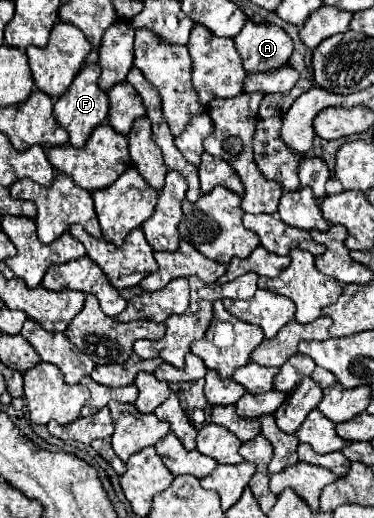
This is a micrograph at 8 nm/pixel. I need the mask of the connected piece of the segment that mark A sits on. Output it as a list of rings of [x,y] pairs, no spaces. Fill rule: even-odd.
[[[246,21],[242,31],[234,37],[236,49],[248,73],[266,73],[280,69],[292,55],[292,39],[276,25]]]

